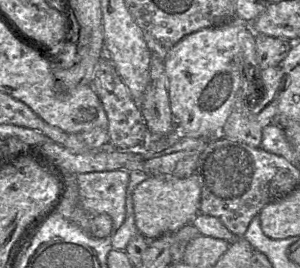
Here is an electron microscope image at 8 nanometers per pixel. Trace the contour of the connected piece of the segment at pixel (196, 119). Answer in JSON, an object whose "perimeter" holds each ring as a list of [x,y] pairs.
{"perimeter":[[[235,17],[228,23],[186,35],[168,51],[163,61],[169,104],[174,126],[182,135],[211,141],[222,132],[241,85],[239,63],[242,48],[238,35],[251,23]]]}

